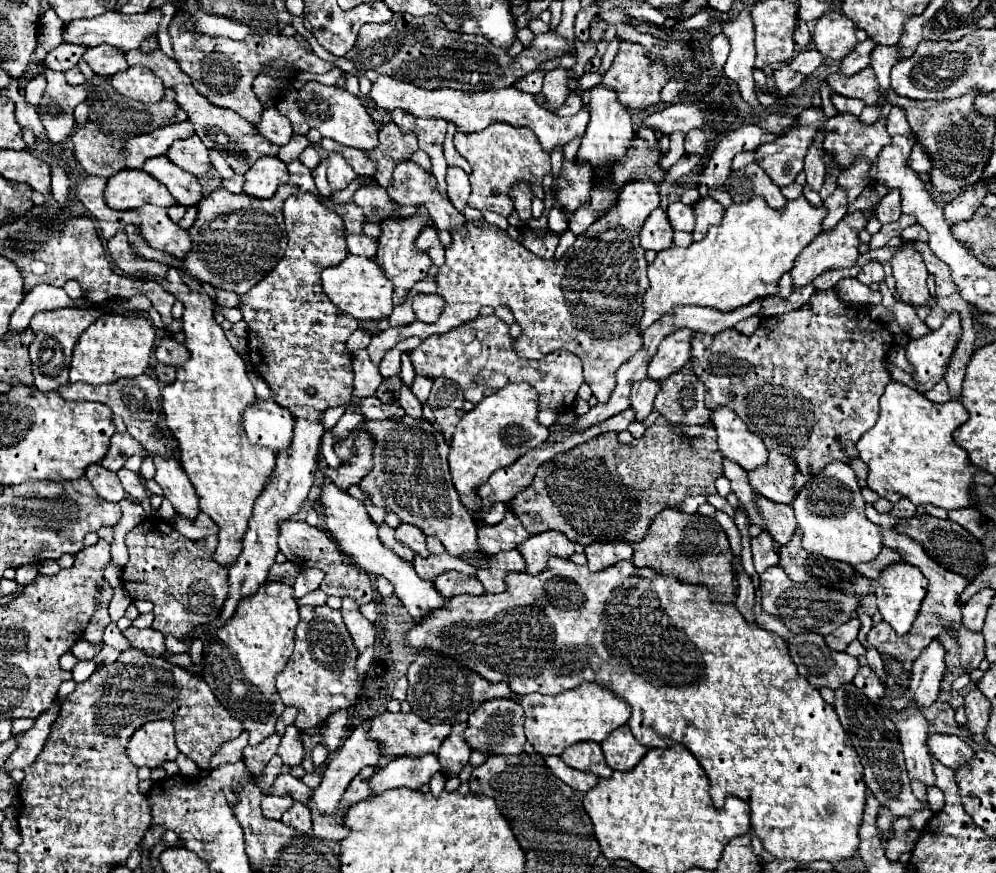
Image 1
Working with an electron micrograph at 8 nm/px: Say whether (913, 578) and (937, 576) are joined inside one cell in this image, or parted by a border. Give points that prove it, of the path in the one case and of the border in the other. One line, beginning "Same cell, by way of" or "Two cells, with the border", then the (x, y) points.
Two cells, with the border (884, 621), (894, 629), (898, 636), (908, 634), (912, 629), (912, 624), (916, 619), (929, 586), (928, 579), (920, 568), (903, 561)

